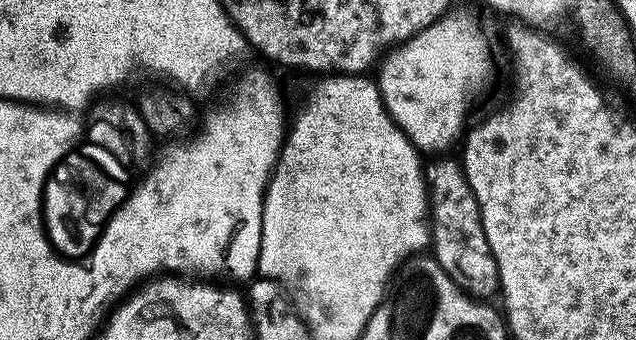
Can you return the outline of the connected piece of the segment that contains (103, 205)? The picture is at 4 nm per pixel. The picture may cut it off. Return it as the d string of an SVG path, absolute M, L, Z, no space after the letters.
M85 141L65 154L65 158L53 167L45 180L45 194L41 197L41 213L45 221L45 233L49 236L58 255L74 261L88 256L99 241L101 230L114 211L125 202L131 190L125 184L131 175L107 149Z

